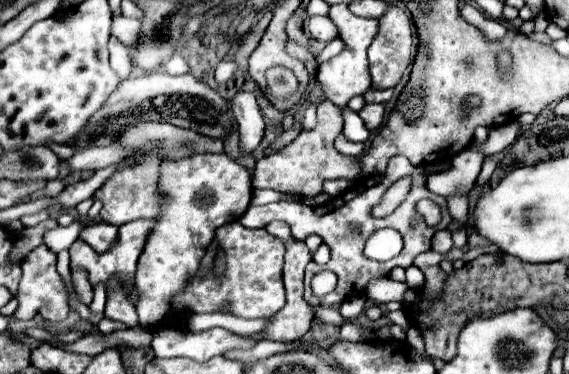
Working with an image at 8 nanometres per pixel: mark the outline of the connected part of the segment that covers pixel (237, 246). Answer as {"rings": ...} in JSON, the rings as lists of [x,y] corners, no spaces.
{"rings":[[[240,222],[224,224],[216,230],[218,248],[224,250],[226,266],[222,276],[214,272],[216,264],[212,262],[204,274],[200,270],[194,278],[170,300],[170,310],[178,312],[188,308],[194,314],[220,312],[226,308],[228,314],[240,318],[262,318],[276,314],[286,304],[286,292],[282,284],[282,264],[284,264],[284,244],[262,230],[248,230]]]}

